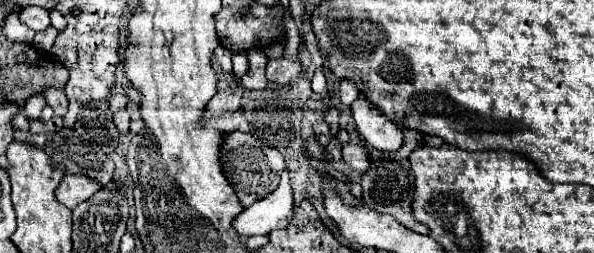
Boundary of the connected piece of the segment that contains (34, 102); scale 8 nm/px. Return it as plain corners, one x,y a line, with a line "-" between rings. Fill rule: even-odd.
34,94
34,96
30,96
30,98
26,100
22,114
24,114
28,120
38,120
40,114
42,114
42,110
44,110
44,106
46,106
44,96
42,96
42,94

